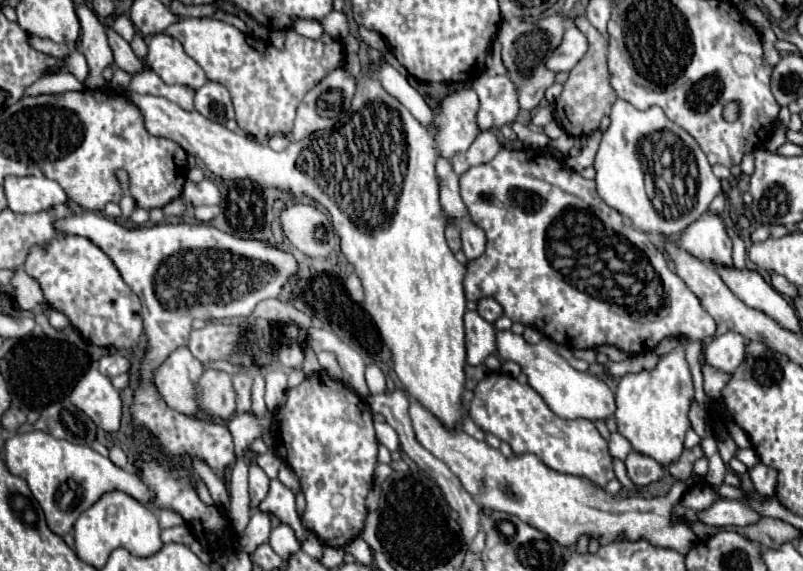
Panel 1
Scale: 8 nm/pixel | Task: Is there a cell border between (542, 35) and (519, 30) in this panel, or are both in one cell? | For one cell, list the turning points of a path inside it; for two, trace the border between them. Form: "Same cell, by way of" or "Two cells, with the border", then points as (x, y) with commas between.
Same cell, by way of (536, 31)

